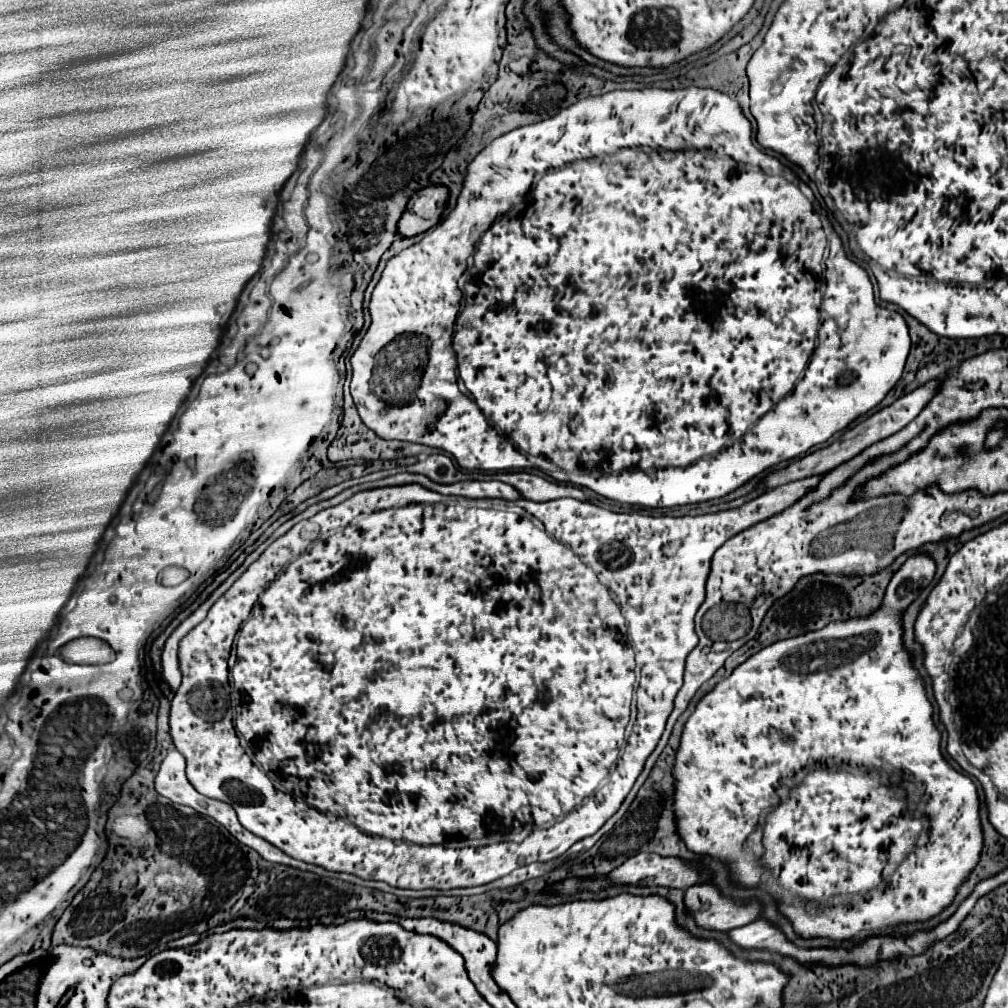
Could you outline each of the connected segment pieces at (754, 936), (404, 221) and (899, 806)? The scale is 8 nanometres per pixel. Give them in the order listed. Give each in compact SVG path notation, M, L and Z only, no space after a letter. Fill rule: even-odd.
M761 918L747 926L735 928L733 932L729 932L729 936L743 948L769 948L773 952L791 956L801 964L813 964L813 958L817 958L817 952L807 954L805 948L795 946L795 942L791 942L781 932L781 928L777 928L775 922L767 920L767 918Z
M441 184L425 186L425 190L417 190L413 198L409 200L409 206L405 208L405 214L401 216L397 228L401 236L415 236L429 228L433 228L449 200L449 188Z
M919 552L919 554L909 556L905 560L905 564L893 574L893 578L887 586L887 592L885 592L885 602L877 614L867 616L867 618L847 620L847 622L833 622L833 624L825 626L823 630L815 630L815 632L807 632L803 636L781 640L781 642L775 642L775 644L759 650L757 654L747 658L743 664L739 664L729 678L721 680L709 694L705 694L705 698L697 704L695 712L689 716L689 720L685 724L685 730L681 736L681 746L677 750L677 762L673 766L673 774L677 776L675 778L675 782L677 782L677 790L675 790L677 832L683 838L683 842L689 846L691 852L695 852L699 856L709 854L723 862L729 862L731 872L739 884L745 884L745 886L763 884L765 874L761 874L761 866L757 866L759 856L745 852L743 844L747 842L751 832L757 828L761 814L767 810L767 820L763 826L763 830L765 830L765 834L763 834L765 852L761 856L763 864L769 870L777 870L783 880L783 886L791 888L797 896L807 898L811 902L827 904L827 902L831 902L831 898L845 896L845 894L867 894L871 890L877 890L885 882L889 882L889 886L877 890L875 898L871 898L871 900L859 898L859 900L853 900L845 908L837 906L837 904L833 904L833 906L797 906L797 902L793 902L793 898L789 898L783 892L777 892L777 898L781 900L781 910L785 912L785 916L791 918L795 932L805 938L829 936L833 940L849 940L855 934L859 934L861 930L883 930L887 926L895 926L895 924L903 924L903 922L927 920L927 918L939 914L939 910L953 900L957 886L965 880L969 870L979 862L983 834L981 834L981 826L979 826L977 788L969 776L957 772L955 766L943 758L943 754L939 750L941 732L935 728L935 722L933 722L933 706L925 696L921 676L917 674L917 670L911 668L909 654L905 652L905 648L901 644L901 634L903 634L901 610L905 610L919 596L921 588L927 586L933 580L933 576L935 576L935 560L929 554ZM797 770L799 772L805 770L805 776L799 778L801 784L791 790L791 796L787 800L781 800L781 796L779 796L781 784L783 786L789 784L789 780L799 774ZM895 788L901 788L905 794L897 794ZM923 834L927 834L927 842L919 844L917 840L919 840L919 836L923 838Z

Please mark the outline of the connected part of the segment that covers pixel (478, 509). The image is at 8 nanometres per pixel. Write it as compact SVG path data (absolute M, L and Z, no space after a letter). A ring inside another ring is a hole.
M819 474L819 476L809 476L809 478L803 478L803 480L795 480L795 482L789 482L789 484L783 484L783 486L779 486L779 488L773 488L773 490L767 490L767 492L765 492L765 494L763 494L763 496L759 496L759 498L755 498L755 500L751 500L751 502L747 502L747 504L743 504L743 506L741 506L741 508L735 508L735 510L725 510L725 512L717 512L717 514L705 514L705 516L683 516L683 517L670 517L670 516L659 516L659 517L654 517L654 516L651 516L651 515L644 515L644 514L641 514L641 513L629 513L629 514L627 514L627 513L619 513L619 512L611 512L611 510L605 510L605 508L599 508L599 506L595 506L595 504L591 504L591 502L583 502L583 500L573 500L573 498L559 498L559 500L551 500L551 502L541 502L541 504L537 504L537 502L529 502L529 500L517 500L517 502L509 502L509 500L503 500L503 499L497 499L497 498L495 498L495 499L492 499L492 498L483 498L483 499L470 499L470 498L463 498L463 497L459 497L459 498L458 498L458 497L456 497L456 496L443 496L443 494L437 494L437 492L431 492L431 490L427 490L427 488L423 488L423 486L419 486L419 484L403 484L403 486L387 486L387 488L373 488L373 490L361 490L361 492L357 492L357 494L353 494L353 496L351 496L351 498L347 498L347 500L345 500L345 502L341 502L341 504L337 504L337 506L331 506L331 508L325 508L325 510L321 510L321 512L317 512L317 514L315 514L315 516L313 516L313 518L309 518L309 520L303 520L303 522L299 522L299 524L295 524L295 526L293 526L293 528L291 528L291 530L289 530L289 532L287 532L287 534L283 534L283 536L281 536L281 538L277 538L277 540L275 540L275 542L273 542L273 544L271 544L271 546L269 546L269 548L267 548L267 550L265 550L265 552L263 552L263 554L261 554L261 556L259 556L259 558L257 558L257 560L255 560L255 562L253 562L253 564L251 564L251 566L249 566L249 568L247 568L247 570L245 570L245 572L243 572L243 574L241 574L241 576L239 576L239 578L237 578L237 580L235 580L235 584L233 584L233 586L231 586L231 588L229 588L229 590L227 590L227 592L225 592L225 594L223 594L223 596L221 596L221 598L219 598L219 600L217 600L217 602L215 602L215 604L213 604L213 606L211 606L211 610L209 610L209 614L207 614L207 618L205 618L205 620L203 620L203 622L199 622L199 624L197 624L197 626L195 626L195 628L193 628L193 630L191 630L191 632L189 632L189 634L185 634L185 636L183 636L183 640L181 640L181 642L179 642L179 666L181 666L181 672L183 672L183 682L181 682L181 686L179 686L179 690L177 690L177 692L175 692L175 698L173 698L173 700L171 700L171 738L173 738L173 744L175 744L175 748L177 748L177 750L179 750L179 752L181 752L181 754L183 754L183 756L185 756L185 760L187 760L187 780L189 780L189 782L191 782L191 786L193 786L193 788L195 788L195 790L197 790L197 792L201 792L201 794L203 794L203 796L209 796L209 798L217 798L217 800L221 800L221 802L227 802L227 804L231 804L231 806L233 806L233 810L235 810L235 812L237 812L237 816L239 816L239 822L241 822L241 826L243 826L243 828L245 828L245 830L249 830L249 832L253 832L253 834L255 834L255 836L261 836L261 838L263 838L263 840L267 840L267 842L271 842L271 844L273 844L273 846L277 846L277 848L281 848L281 850L283 850L283 852L285 852L285 854L289 854L289 856L291 856L291 858L297 858L297 860L303 860L303 862L311 862L311 864L317 864L317 866L321 866L321 868L325 868L325 870L331 870L331 872L349 872L349 874L355 874L355 876L359 876L359 878L363 878L363 880L381 880L381 882L387 882L387 884L391 884L391 886L395 886L395 888L401 888L401 889L405 889L405 888L407 888L407 889L413 889L413 890L421 890L421 889L437 889L437 890L449 890L449 889L454 889L454 888L465 888L465 886L481 886L481 884L487 884L487 882L493 882L493 880L497 880L497 878L501 878L501 876L505 876L505 874L509 874L509 872L513 872L513 870L515 870L515 868L519 868L519 866L525 866L525 864L531 864L531 862L549 862L549 860L553 860L553 858L559 858L559 856L561 856L561 854L565 854L565 852L567 852L567 850L569 850L569 846L571 846L571 844L575 844L575 842L577 842L577 840L581 840L581 838L587 838L587 836L591 836L591 834L595 834L595 832L597 832L597 830L599 830L599 828L601 828L601 826L603 826L603 824L605 824L605 822L607 822L607 820L609 820L609 818L611 818L611 816L613 816L613 814L615 814L615 812L617 812L617 808L619 808L619 806L621 806L621 802L623 802L623 800L625 800L625 796L627 796L627 794L629 794L629 790L631 790L631 786L633 786L633 782L635 782L635 780L637 780L637 776L639 776L639 774L641 774L641 770L643 770L643 764L645 764L645 760L647 760L647 756L649 756L649 754L651 754L651 752L653 752L653 750L655 750L655 746L657 746L657 742L659 742L659 738L661 738L661 734L663 734L663 730L665 730L665 722L667 722L667 718L669 718L669 714L671 714L671 710L673 710L673 698L675 698L675 694L677 694L677 692L679 692L679 688L681 688L681 684L683 684L683 668L685 668L685 658L687 658L687 654L689 654L689 652L691 652L691 650L693 650L693 648L695 648L695 646L697 646L697 642L699 642L699 638L697 638L697 632L695 632L695 620L693 620L693 618L695 618L695 612L697 612L697 610L699 610L699 606L701 606L701 604L703 604L703 600L705 600L705 580L707 580L707 574L709 574L709 564L711 564L711 556L713 556L713 552L715 552L715 550L717 550L717 548L719 548L719 546L723 546L723 544L725 544L725 542L727 542L727 540L729 540L729 538L731 538L731 536L735 536L735 534L739 534L739 532L743 532L743 530L747 530L747 528L749 528L749 526L753 526L753 524L757 524L757 522L761 522L761 520L767 520L767 518L771 518L771 516L775 516L775 514L779 514L779 512L783 512L783 510L785 510L785 508L789 508L789 506L793 506L793 504L795 504L795 502L797 502L797 500L801 500L801 498L803 498L803 496L805 496L805 494L807 494L807 492L811 492L811 490L815 490L815 488L817 488L817 486L819 486L819 482L821 482L821 478L823 478L823 476L821 476L821 474ZM625 628L627 628L627 637L628 637L628 643L629 643L629 644L630 644L630 646L631 646L631 647L632 647L632 649L633 649L633 651L634 651L634 653L635 653L635 659L636 659L636 666L637 666L637 667L636 667L636 668L635 668L635 660L629 660L629 658L627 658L627 656L629 656L629 654L627 654L627 652L623 652L623 648L625 648ZM233 638L235 638L235 650L237 650L237 660L235 660L235 666L233 666L233 690L231 690L231 702L233 702L233 708L235 708L235 710L237 710L237 718L235 718L235 728L237 728L237 730L239 730L239 732L241 732L241 736L243 736L243 738L245 738L245 740L247 740L247 744L249 744L249 750L251 750L251 756L253 756L253 762L255 762L255 764L257 764L257 766L259 766L259 768L257 768L257 766L255 766L255 764L253 764L253 762L251 762L251 758L249 758L249 756L247 756L247 754L245 754L245 750L243 750L243 748L241 748L241 746L239 746L239 738L237 738L237 734L233 734L233 724L229 724L229 710L227 710L227 698L225 698L225 690L227 690L227 689L231 689L231 687L230 687L230 685L229 685L229 679L228 679L228 678L229 678L229 666L228 666L228 663L227 663L227 660L228 660L228 658L229 658L229 655L230 655L230 652L231 652L231 647L232 647L232 644L233 644ZM635 674L636 674L636 675L637 675L637 678L638 678L638 682L639 682L639 684L638 684L638 689L637 689L637 692L636 692L636 694L637 694L637 716L636 716L636 718L635 718L635 724L634 724L634 726L633 726L633 730L631 730L631 738L629 738L629 740L627 740L627 744L625 744L625 746L623 746L623 732L625 732L625 726L627 726L627 722L629 722L629 704L631 704L631 694L633 694L633 682L635 682ZM201 688L203 688L203 690L205 690L205 694L203 694L203 698L201 698L201 702L199 702L199 700L197 700L197 696L199 696L199 694L197 694L197 690L201 690ZM215 694L217 694L217 702L221 702L221 704L223 704L223 708L225 708L225 714L227 714L227 716L223 716L223 708L217 708L217 714L211 714L211 712L215 712L215 710L211 710L211 708L215 708L215 704L217 704L217 702L215 702ZM381 710L383 710L383 714L385 714L385 716L381 716L381 718L383 718L383 720L381 720L381 722L375 722L375 720L373 720L373 718L375 718L375 716L377 716L377 714L379 714L379 712L381 712Z

